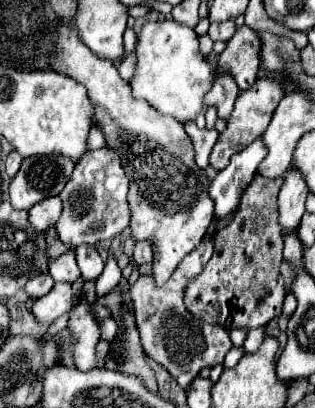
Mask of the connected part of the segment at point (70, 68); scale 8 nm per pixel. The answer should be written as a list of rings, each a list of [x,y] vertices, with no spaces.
[[[59,27],[53,67],[87,89],[87,97],[95,107],[93,123],[103,127],[107,145],[121,155],[123,169],[131,181],[131,235],[137,241],[151,241],[155,255],[153,277],[157,285],[163,285],[179,261],[199,245],[213,221],[215,207],[213,199],[207,195],[211,179],[197,167],[185,127],[173,117],[163,117],[149,103],[135,101],[129,83],[119,77],[117,65],[91,53],[77,31]]]

